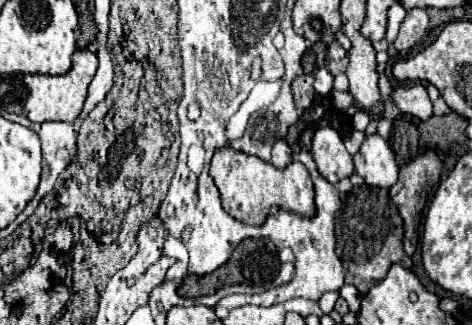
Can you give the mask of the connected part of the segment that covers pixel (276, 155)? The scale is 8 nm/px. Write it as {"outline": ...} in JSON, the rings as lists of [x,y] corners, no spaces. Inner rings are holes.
{"outline":[[[277,140],[273,144],[273,152],[271,152],[271,164],[275,168],[285,168],[291,162],[291,150],[287,146],[285,140]]]}

